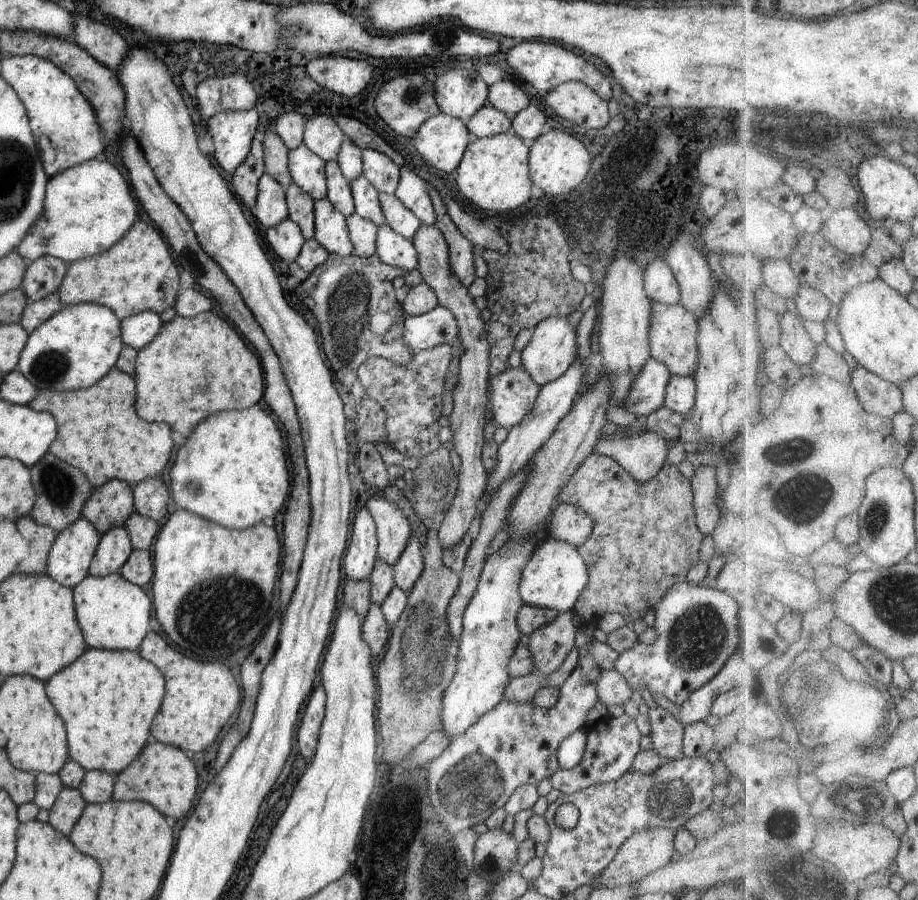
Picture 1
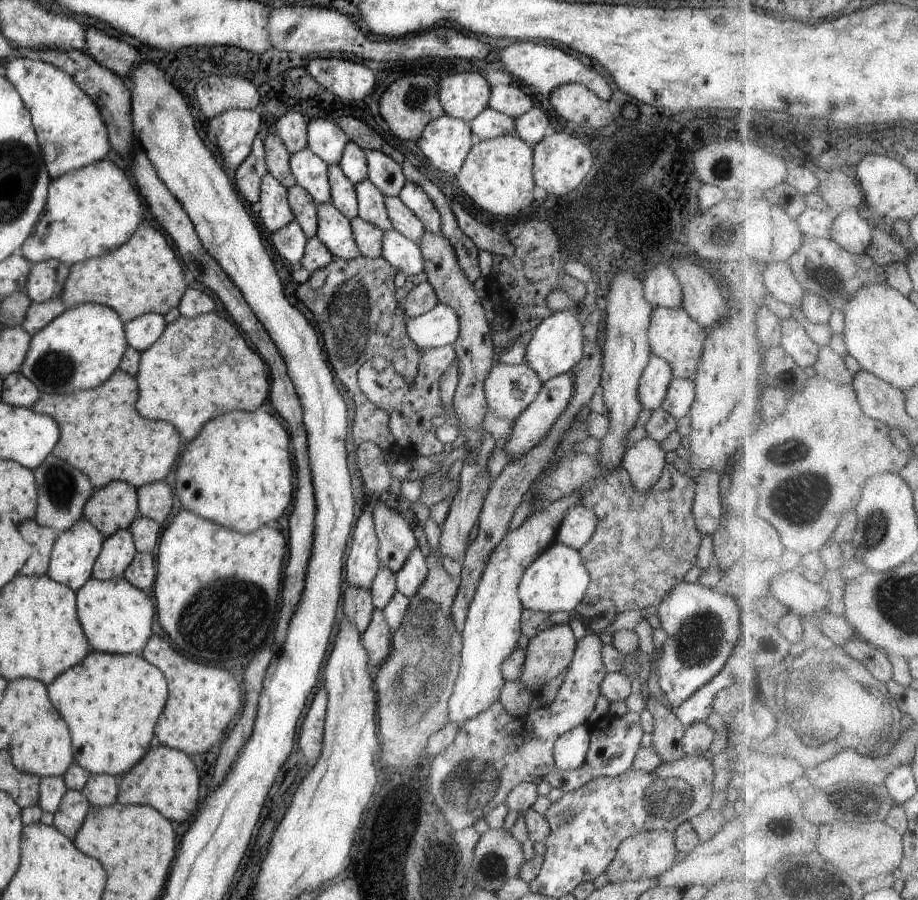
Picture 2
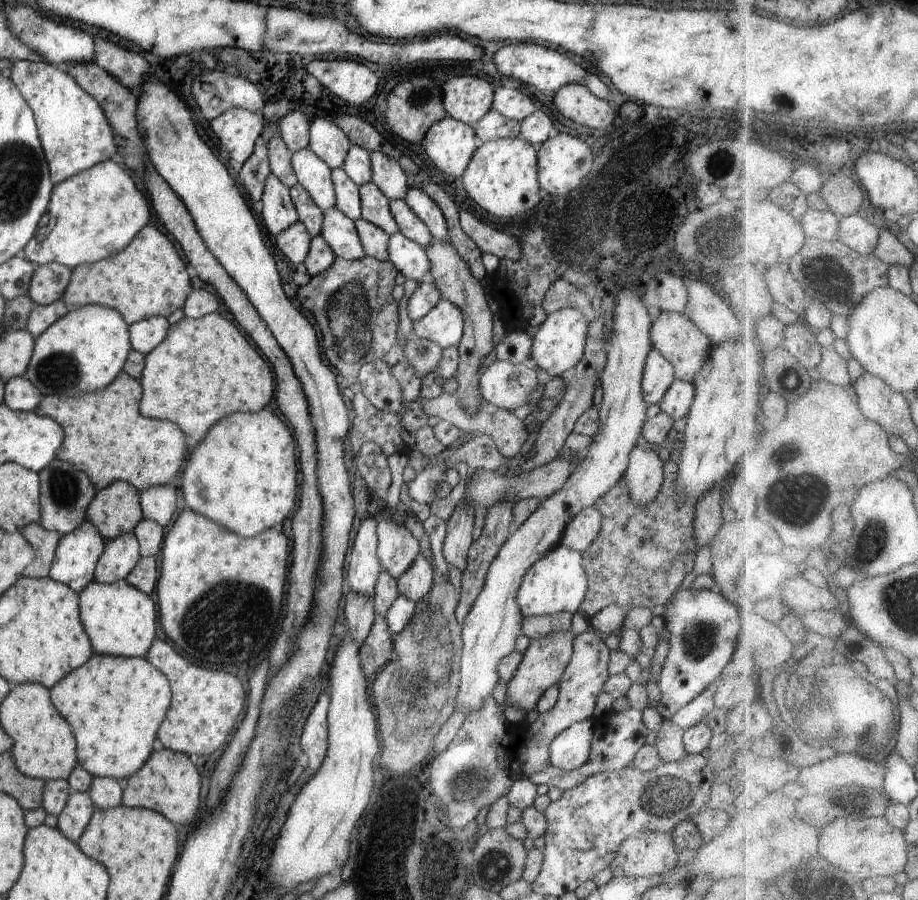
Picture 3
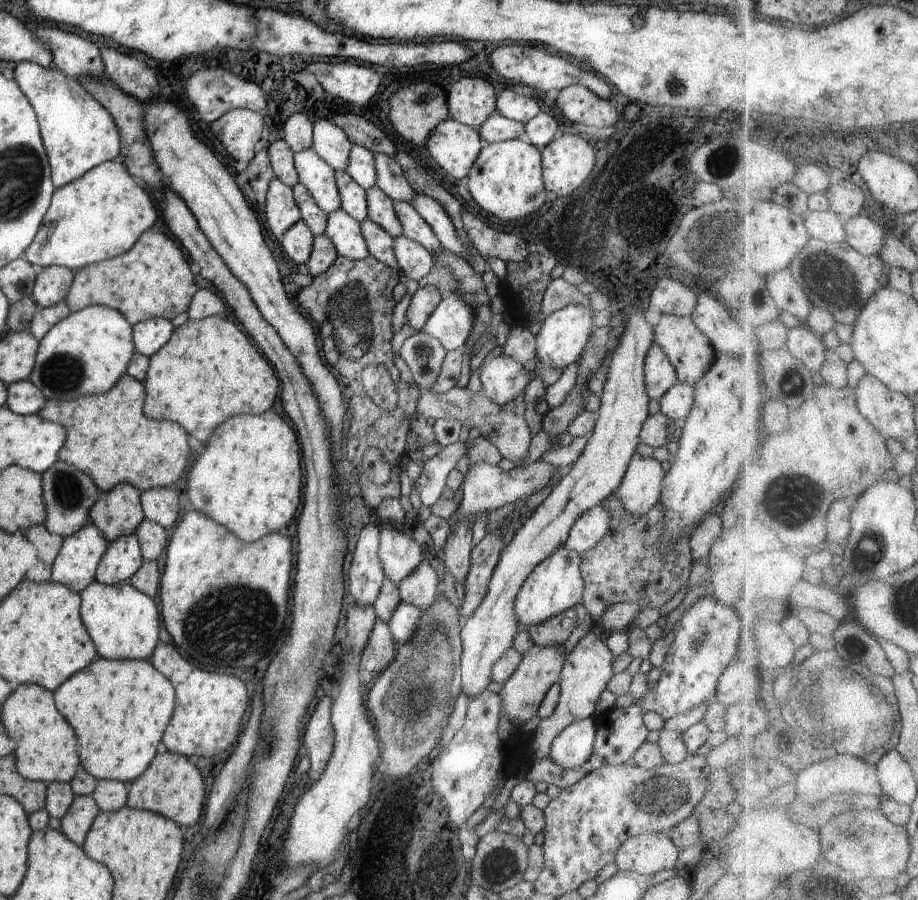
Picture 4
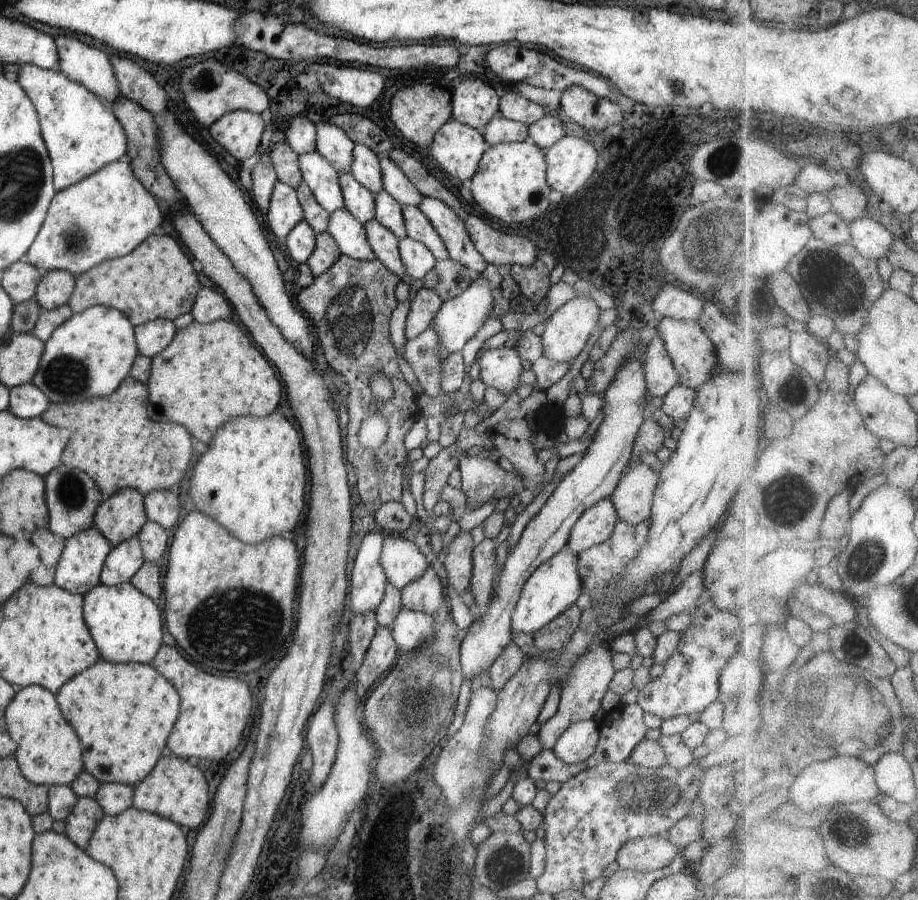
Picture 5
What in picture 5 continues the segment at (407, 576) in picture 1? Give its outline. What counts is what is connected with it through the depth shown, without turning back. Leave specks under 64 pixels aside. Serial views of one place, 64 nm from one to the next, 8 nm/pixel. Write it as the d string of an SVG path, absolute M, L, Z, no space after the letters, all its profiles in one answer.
M435 565L415 581L409 582L401 591L401 601L404 607L413 611L422 611L428 614L438 612L446 606L444 586L435 570Z

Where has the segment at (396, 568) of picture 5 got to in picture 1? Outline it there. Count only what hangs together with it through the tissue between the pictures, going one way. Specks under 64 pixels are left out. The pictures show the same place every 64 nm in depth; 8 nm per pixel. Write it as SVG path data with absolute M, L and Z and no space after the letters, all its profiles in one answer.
M382 495L371 496L364 506L376 525L377 556L392 567L398 562L412 534L408 512Z

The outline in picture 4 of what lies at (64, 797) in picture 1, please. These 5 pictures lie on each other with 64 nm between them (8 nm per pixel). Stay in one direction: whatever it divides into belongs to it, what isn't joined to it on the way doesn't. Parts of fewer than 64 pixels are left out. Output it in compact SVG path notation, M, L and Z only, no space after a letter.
M75 795L70 808L62 818L64 836L82 846L86 833L90 830L92 821L101 810L90 795Z

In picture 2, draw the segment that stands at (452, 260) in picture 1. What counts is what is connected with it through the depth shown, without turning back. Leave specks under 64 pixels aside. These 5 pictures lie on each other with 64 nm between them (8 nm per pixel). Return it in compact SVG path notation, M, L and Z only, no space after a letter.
M405 160L401 167L408 181L414 181L419 184L427 197L436 207L441 218L441 233L448 239L455 252L457 263L460 269L470 279L471 283L478 280L481 276L481 270L478 266L479 248L468 238L458 226L456 217L450 208L450 200L440 189L428 178L422 175L420 171L414 168L408 160Z

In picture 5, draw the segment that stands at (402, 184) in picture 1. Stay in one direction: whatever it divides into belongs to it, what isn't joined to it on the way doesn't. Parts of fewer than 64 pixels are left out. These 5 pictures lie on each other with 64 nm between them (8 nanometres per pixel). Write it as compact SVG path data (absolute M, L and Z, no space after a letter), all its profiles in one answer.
M422 197L417 207L443 240L449 258L473 270L477 276L484 274L488 264L469 239L464 213L454 213L449 206L432 197Z

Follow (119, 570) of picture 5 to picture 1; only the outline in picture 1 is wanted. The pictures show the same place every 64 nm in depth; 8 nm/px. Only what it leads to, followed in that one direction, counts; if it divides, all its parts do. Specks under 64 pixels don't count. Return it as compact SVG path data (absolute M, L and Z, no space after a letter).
M124 526L112 527L100 537L89 568L89 575L108 576L116 572L134 550Z

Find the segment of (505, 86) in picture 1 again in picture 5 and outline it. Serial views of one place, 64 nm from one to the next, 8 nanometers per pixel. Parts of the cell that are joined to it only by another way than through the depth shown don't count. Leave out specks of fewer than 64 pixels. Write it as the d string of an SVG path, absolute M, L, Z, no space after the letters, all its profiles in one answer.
M514 92L500 95L499 113L504 118L530 126L535 120L545 115L544 109L534 101Z

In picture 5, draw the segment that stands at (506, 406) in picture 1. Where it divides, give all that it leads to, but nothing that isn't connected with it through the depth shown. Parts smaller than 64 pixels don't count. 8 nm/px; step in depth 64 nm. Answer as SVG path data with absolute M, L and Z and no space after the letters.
M499 347L481 353L478 364L480 366L480 379L486 387L496 388L508 397L518 388L523 366L520 355L514 347Z

